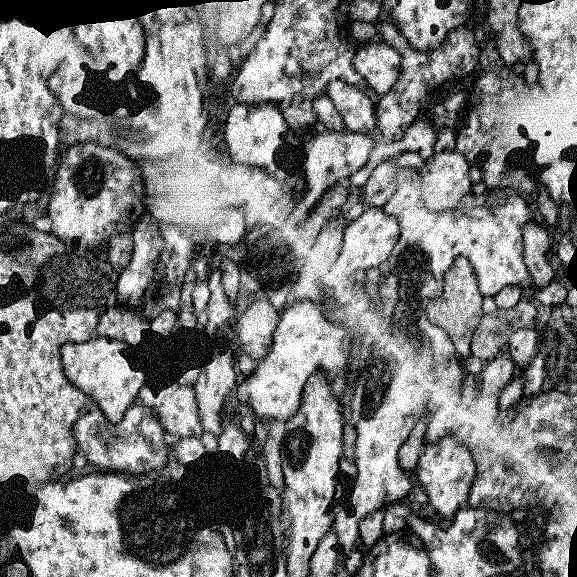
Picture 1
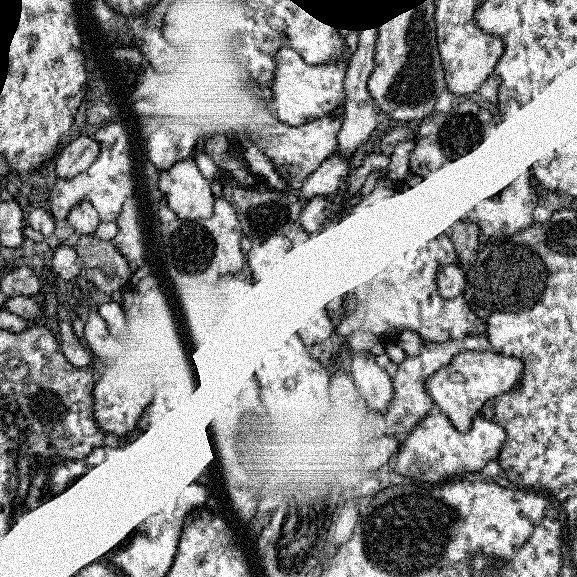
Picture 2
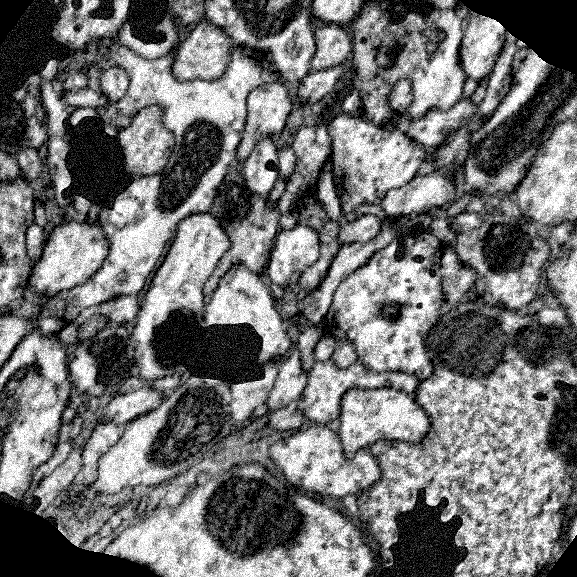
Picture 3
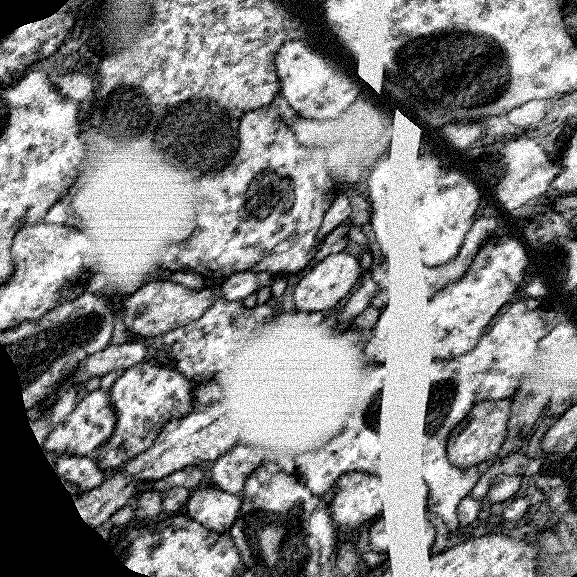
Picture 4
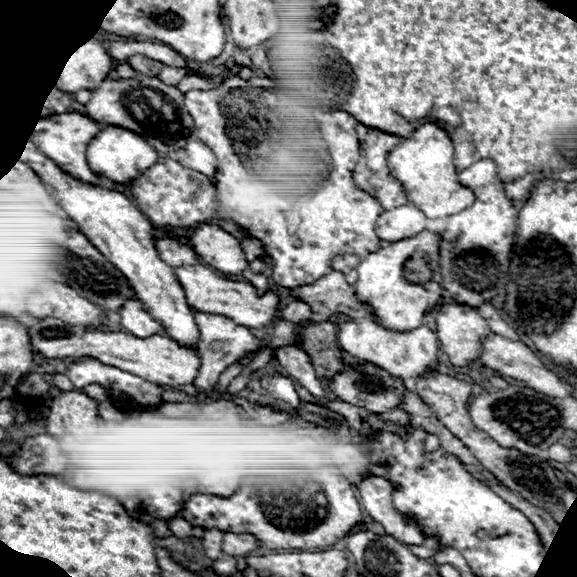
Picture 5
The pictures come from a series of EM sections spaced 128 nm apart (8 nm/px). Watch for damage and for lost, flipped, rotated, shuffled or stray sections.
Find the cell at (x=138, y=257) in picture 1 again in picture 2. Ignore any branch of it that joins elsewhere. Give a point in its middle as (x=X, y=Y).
(x=452, y=281)

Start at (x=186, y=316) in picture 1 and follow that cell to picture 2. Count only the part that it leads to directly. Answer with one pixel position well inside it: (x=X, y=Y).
(x=374, y=384)

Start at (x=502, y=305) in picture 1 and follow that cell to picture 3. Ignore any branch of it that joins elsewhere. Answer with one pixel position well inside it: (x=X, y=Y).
(x=114, y=84)

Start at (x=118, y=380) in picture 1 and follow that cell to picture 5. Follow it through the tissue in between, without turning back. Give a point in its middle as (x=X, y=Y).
(x=425, y=163)

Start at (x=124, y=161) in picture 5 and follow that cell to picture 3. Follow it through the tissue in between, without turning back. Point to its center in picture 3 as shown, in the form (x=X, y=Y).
(x=438, y=77)

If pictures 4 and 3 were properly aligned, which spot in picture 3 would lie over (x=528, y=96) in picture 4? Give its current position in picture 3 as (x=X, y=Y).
(x=184, y=516)

